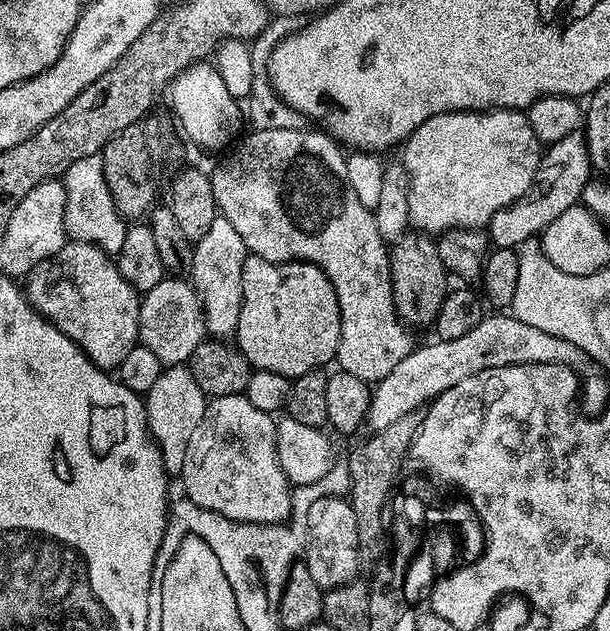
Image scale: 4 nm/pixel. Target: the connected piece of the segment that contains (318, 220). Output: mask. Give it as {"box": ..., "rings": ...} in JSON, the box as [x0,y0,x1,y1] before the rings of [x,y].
{"box":[212,128,411,383],"rings":[[[313,128],[250,131],[212,169],[212,195],[221,217],[236,227],[240,239],[244,239],[247,250],[253,256],[269,261],[307,261],[328,275],[340,303],[337,364],[342,364],[339,366],[343,373],[356,375],[356,379],[367,383],[377,383],[388,375],[388,371],[392,371],[392,367],[396,367],[396,363],[400,363],[400,359],[410,354],[411,330],[399,321],[394,311],[387,242],[382,240],[380,231],[376,231],[372,210],[356,199],[352,187],[344,180],[347,154],[329,133]]]}

